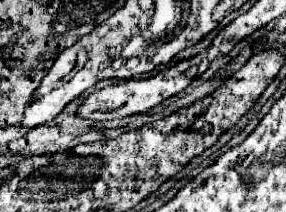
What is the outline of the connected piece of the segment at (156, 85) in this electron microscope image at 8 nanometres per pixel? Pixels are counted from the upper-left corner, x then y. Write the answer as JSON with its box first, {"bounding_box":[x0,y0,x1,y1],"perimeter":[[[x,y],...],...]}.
{"bounding_box":[78,53,210,121],"perimeter":[[[204,53],[192,57],[192,59],[184,59],[180,63],[176,63],[174,67],[166,69],[166,71],[160,71],[158,75],[154,77],[148,77],[148,79],[130,79],[130,81],[122,81],[118,85],[110,85],[102,91],[96,91],[92,93],[78,109],[78,117],[84,117],[84,119],[94,119],[94,121],[108,121],[108,119],[122,119],[122,117],[130,117],[130,115],[136,115],[136,113],[146,113],[150,111],[152,107],[160,105],[164,99],[180,93],[182,89],[186,89],[192,79],[200,77],[206,69],[208,69],[210,61],[206,59]]]}

